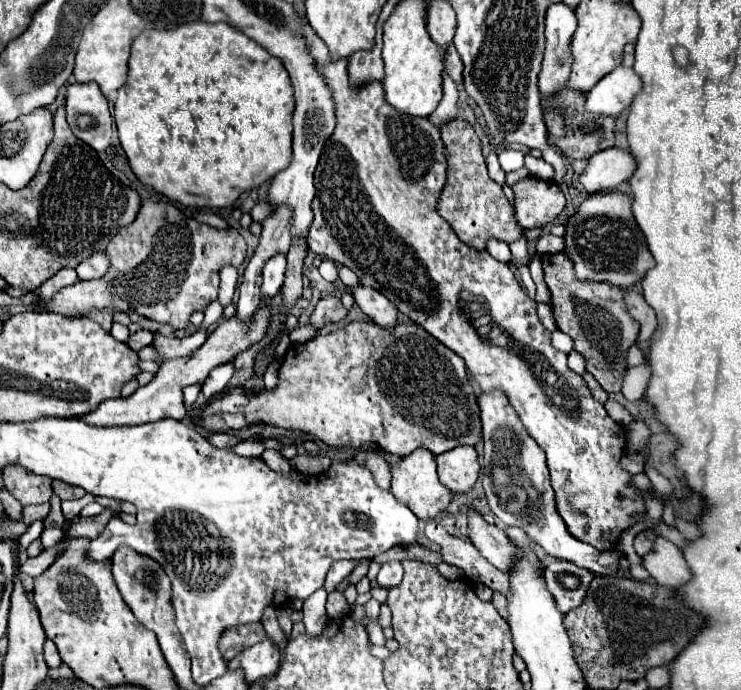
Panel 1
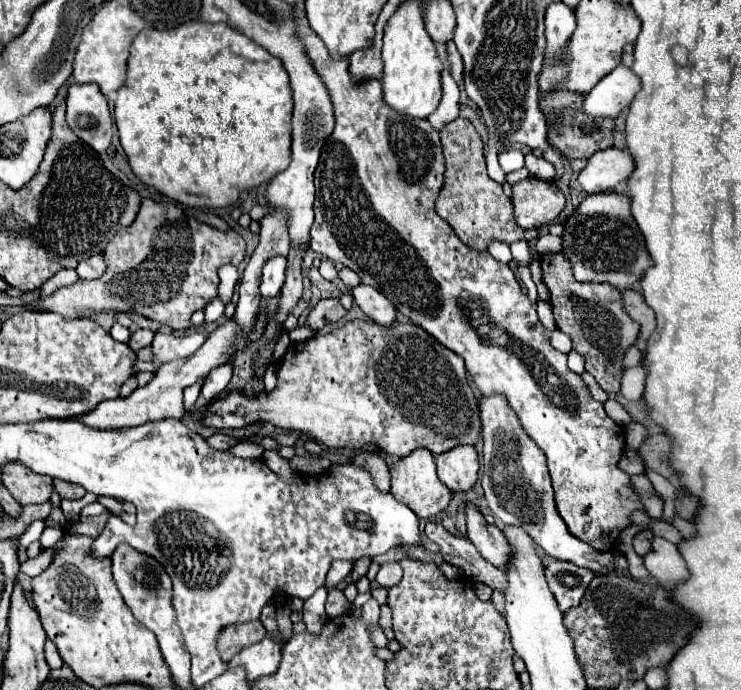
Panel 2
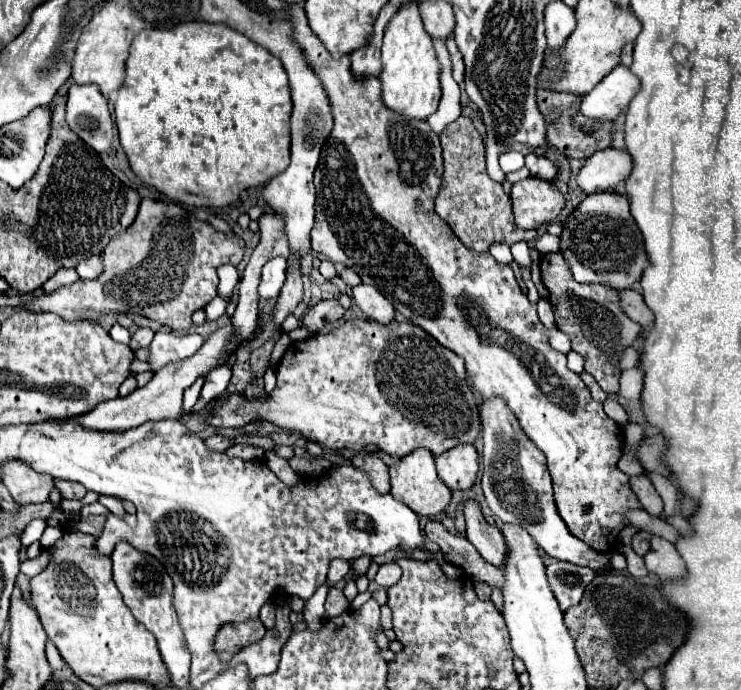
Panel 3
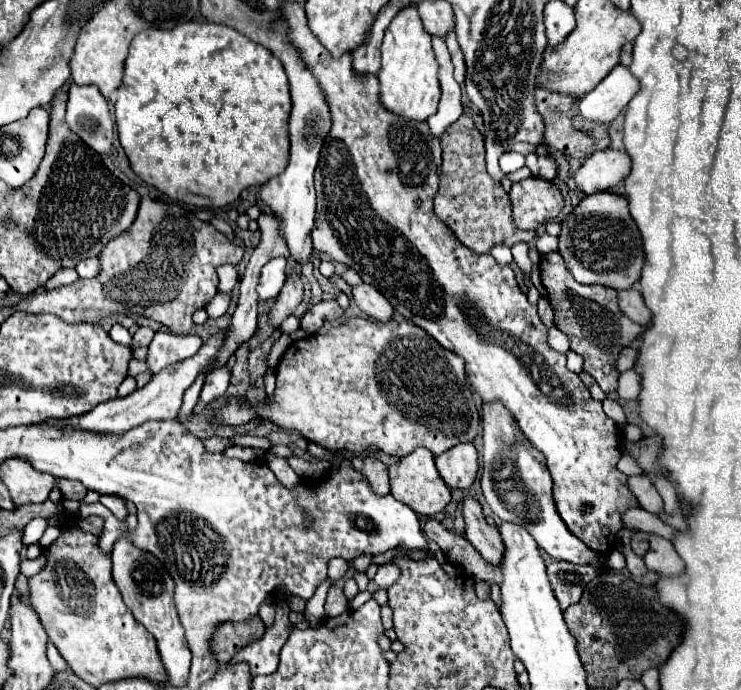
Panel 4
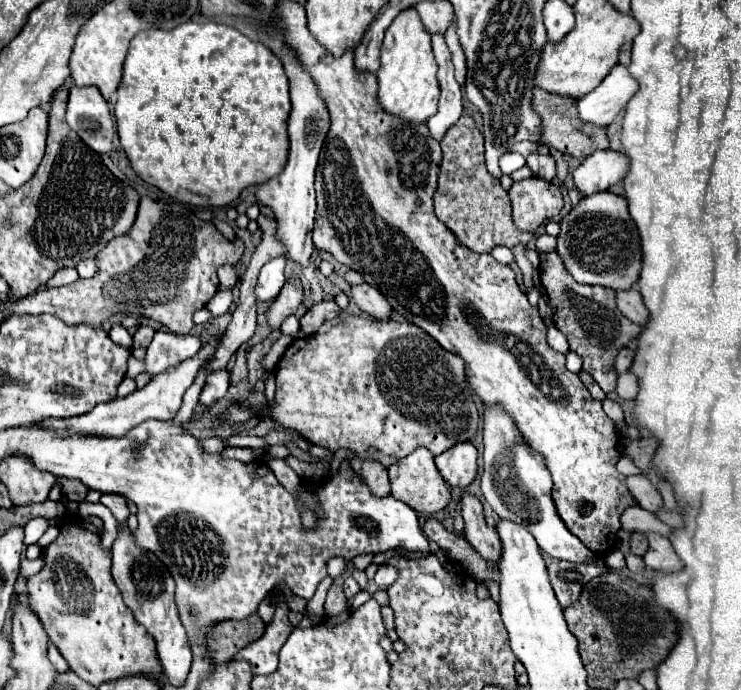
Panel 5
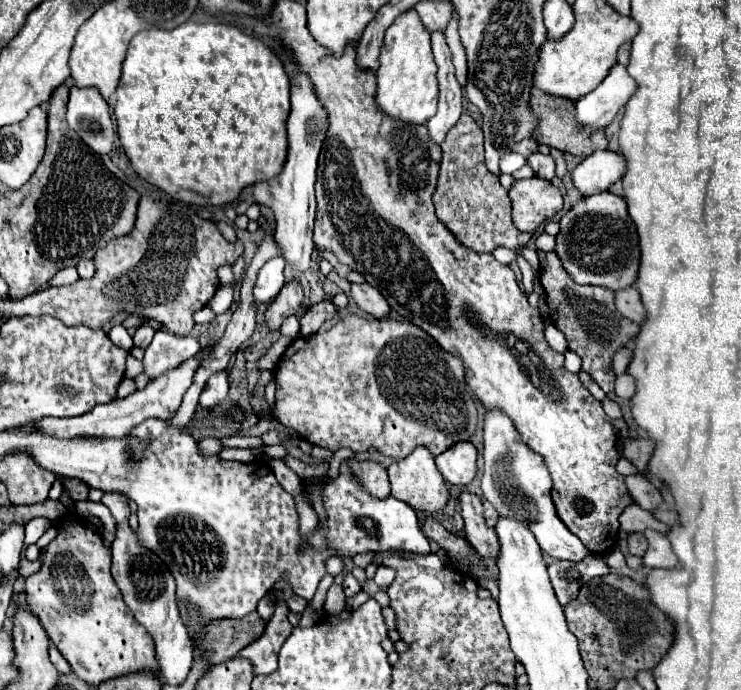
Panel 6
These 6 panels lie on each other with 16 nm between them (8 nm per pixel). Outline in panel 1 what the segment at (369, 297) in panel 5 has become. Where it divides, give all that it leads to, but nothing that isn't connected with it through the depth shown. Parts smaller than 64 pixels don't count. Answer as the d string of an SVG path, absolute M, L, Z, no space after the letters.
M358 286L354 290L354 300L356 304L360 306L360 310L370 318L374 320L376 324L384 326L384 328L392 328L398 320L398 310L396 306L386 298L382 296L380 292L376 292L374 288L364 288L364 286Z

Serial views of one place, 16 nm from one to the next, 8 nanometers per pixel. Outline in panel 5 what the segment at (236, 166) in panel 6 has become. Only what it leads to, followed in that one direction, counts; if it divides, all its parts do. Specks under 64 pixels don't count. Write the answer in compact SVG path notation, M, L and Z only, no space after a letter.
M184 22L176 26L174 30L142 30L138 32L132 42L130 50L124 62L124 76L122 82L116 90L118 100L114 106L116 122L118 122L118 136L120 144L132 164L132 170L148 184L160 188L166 192L170 198L184 202L184 204L194 204L194 206L226 206L238 198L238 194L254 184L260 184L284 170L286 158L288 158L288 134L286 134L286 120L290 114L290 94L288 94L288 76L284 72L284 66L280 60L274 56L274 52L260 44L258 40L252 40L244 36L240 30L234 26L218 24L218 22L206 22L206 24L196 24L196 22Z

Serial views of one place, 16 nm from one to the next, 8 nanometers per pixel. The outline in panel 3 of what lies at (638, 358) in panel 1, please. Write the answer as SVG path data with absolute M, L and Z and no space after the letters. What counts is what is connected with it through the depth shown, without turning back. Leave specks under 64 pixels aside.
M634 346L626 348L626 350L624 350L624 356L620 358L620 370L628 370L628 368L636 366L636 364L638 364L638 354L640 354L640 352L638 352Z

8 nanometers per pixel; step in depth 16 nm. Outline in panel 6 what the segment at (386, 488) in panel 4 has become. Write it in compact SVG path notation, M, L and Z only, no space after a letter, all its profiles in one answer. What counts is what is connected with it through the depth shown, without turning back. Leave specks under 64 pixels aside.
M348 462L350 470L356 474L356 480L366 488L372 498L388 498L390 496L390 482L386 470L376 462Z

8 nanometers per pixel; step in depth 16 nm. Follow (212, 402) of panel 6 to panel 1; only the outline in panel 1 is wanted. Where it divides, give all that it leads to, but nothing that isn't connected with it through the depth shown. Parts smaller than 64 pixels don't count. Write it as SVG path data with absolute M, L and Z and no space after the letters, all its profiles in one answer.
M220 364L220 368L214 368L208 378L204 380L204 386L202 386L202 394L206 400L214 398L216 394L222 394L230 382L234 374L234 364Z

